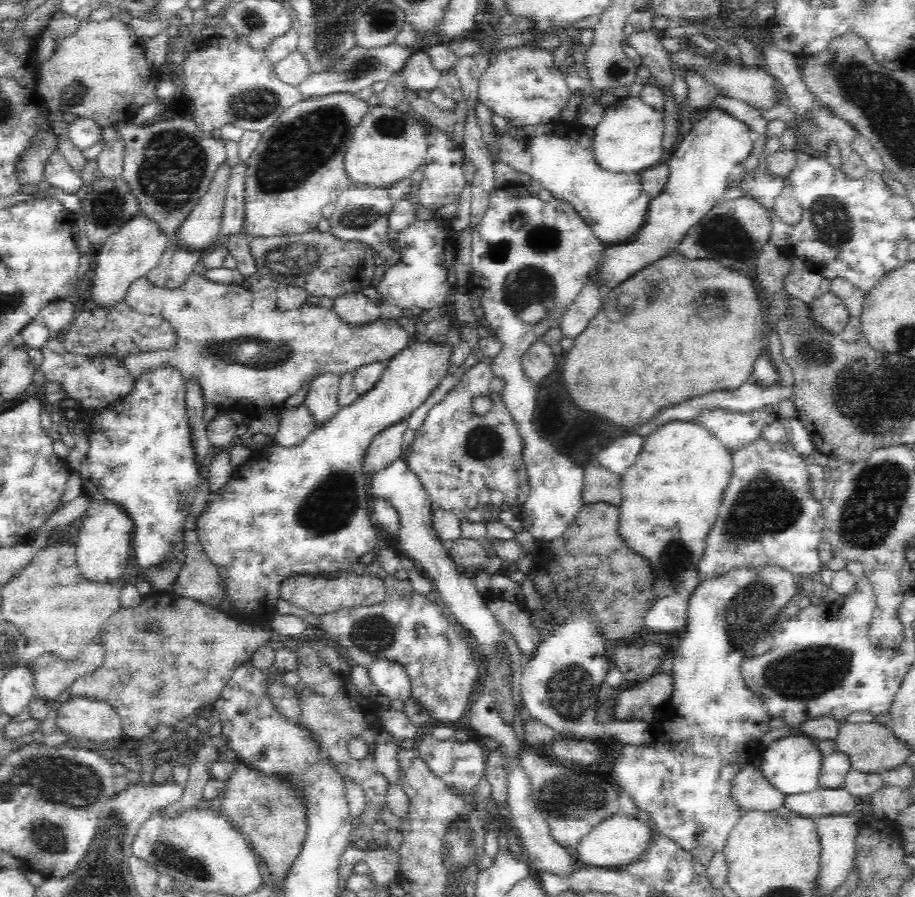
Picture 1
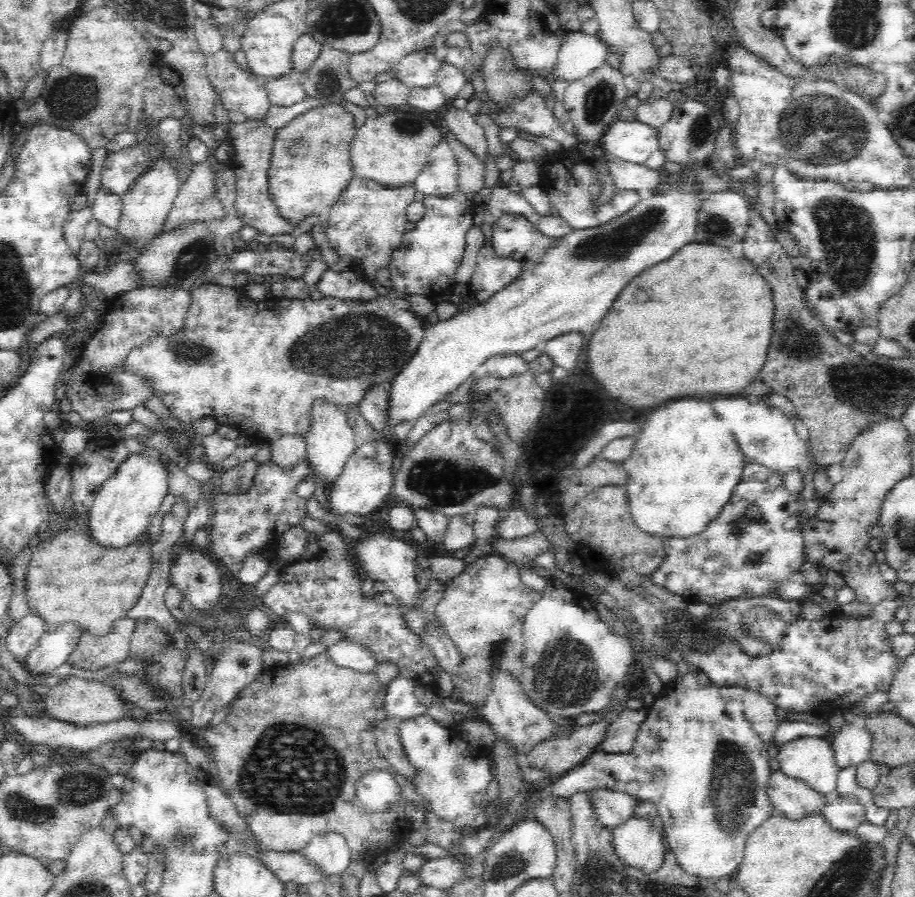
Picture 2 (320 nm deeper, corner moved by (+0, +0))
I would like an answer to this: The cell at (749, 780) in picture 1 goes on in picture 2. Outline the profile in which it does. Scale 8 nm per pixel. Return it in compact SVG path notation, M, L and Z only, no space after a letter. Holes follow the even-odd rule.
M772 771L767 778L765 793L774 812L790 820L814 814L829 801L829 797L814 792L806 783L790 779L779 771Z

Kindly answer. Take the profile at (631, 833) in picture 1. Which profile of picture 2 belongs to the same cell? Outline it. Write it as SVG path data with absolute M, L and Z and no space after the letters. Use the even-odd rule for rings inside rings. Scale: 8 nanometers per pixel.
M636 816L612 829L612 845L618 860L626 867L645 873L662 870L664 846L663 832L655 830L652 820Z

